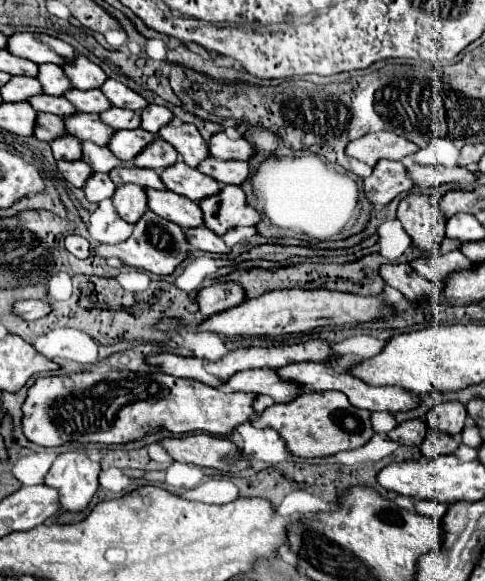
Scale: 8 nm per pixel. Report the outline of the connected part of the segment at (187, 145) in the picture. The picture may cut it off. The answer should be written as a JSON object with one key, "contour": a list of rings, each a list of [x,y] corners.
{"contour":[[[172,120],[158,132],[158,136],[162,140],[170,142],[170,146],[174,146],[176,152],[182,156],[182,160],[192,168],[198,168],[198,162],[202,162],[202,158],[210,156],[208,144],[202,140],[202,136],[194,124]]]}

